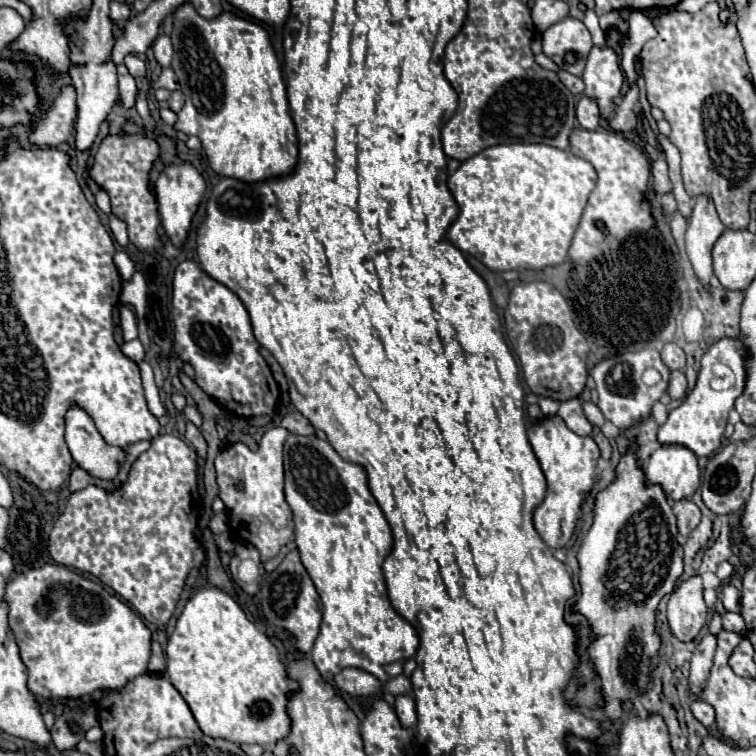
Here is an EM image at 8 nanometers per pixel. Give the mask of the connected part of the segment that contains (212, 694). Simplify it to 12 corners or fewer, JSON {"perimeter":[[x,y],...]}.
{"perimeter":[[199,588],[166,674],[199,728],[275,744],[291,720],[277,648]]}

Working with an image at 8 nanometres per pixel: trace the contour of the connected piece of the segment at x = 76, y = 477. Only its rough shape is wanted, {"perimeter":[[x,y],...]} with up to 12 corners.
{"perimeter":[[73,466],[69,476],[69,490],[81,490],[97,484],[113,490],[111,480],[91,478],[81,466]]}

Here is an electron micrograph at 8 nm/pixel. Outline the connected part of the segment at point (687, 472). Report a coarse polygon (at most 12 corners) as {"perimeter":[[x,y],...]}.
{"perimeter":[[659,446],[645,484],[669,500],[689,498],[701,482],[697,456]]}

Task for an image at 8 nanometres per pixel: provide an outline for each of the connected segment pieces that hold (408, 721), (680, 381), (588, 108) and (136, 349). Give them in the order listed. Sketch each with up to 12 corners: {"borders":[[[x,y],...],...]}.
{"borders":[[[409,694],[395,696],[397,716],[403,726],[415,726],[417,712]],[[671,372],[669,396],[681,400],[687,392],[683,372]],[[583,96],[577,102],[577,120],[585,130],[597,130],[597,102]],[[139,338],[121,346],[123,354],[135,362],[145,358]]]}

